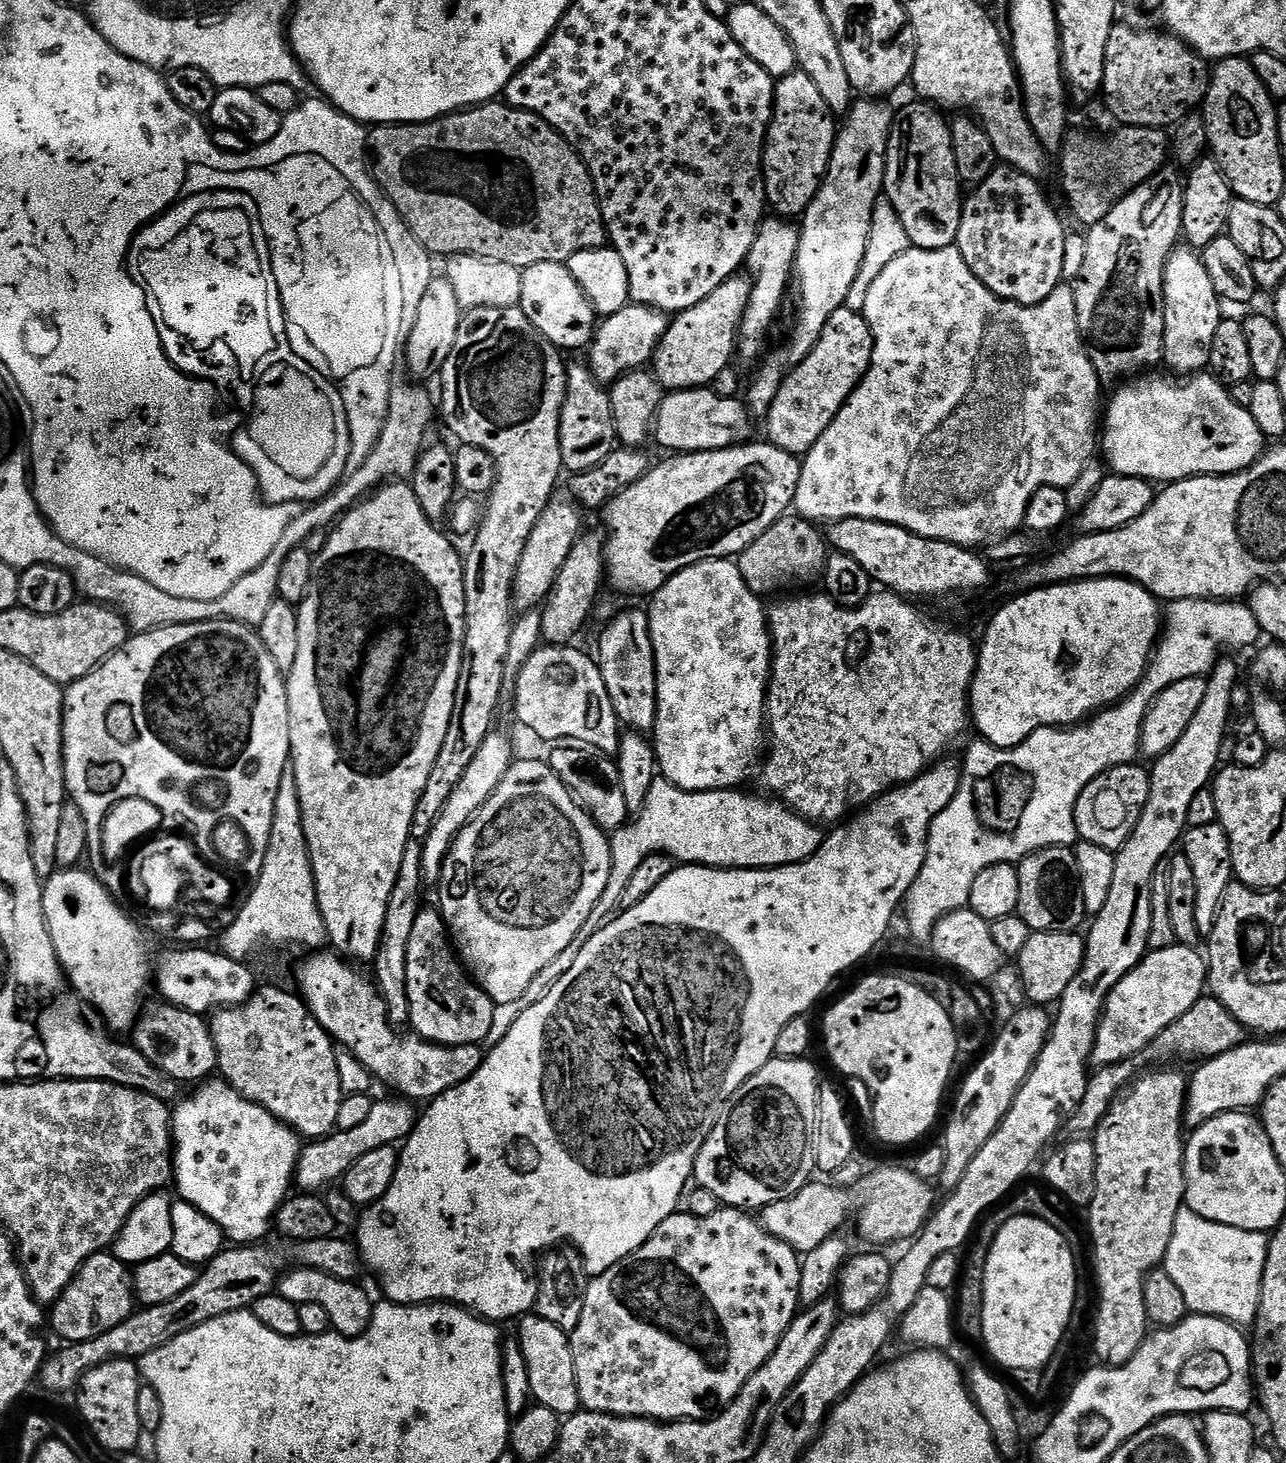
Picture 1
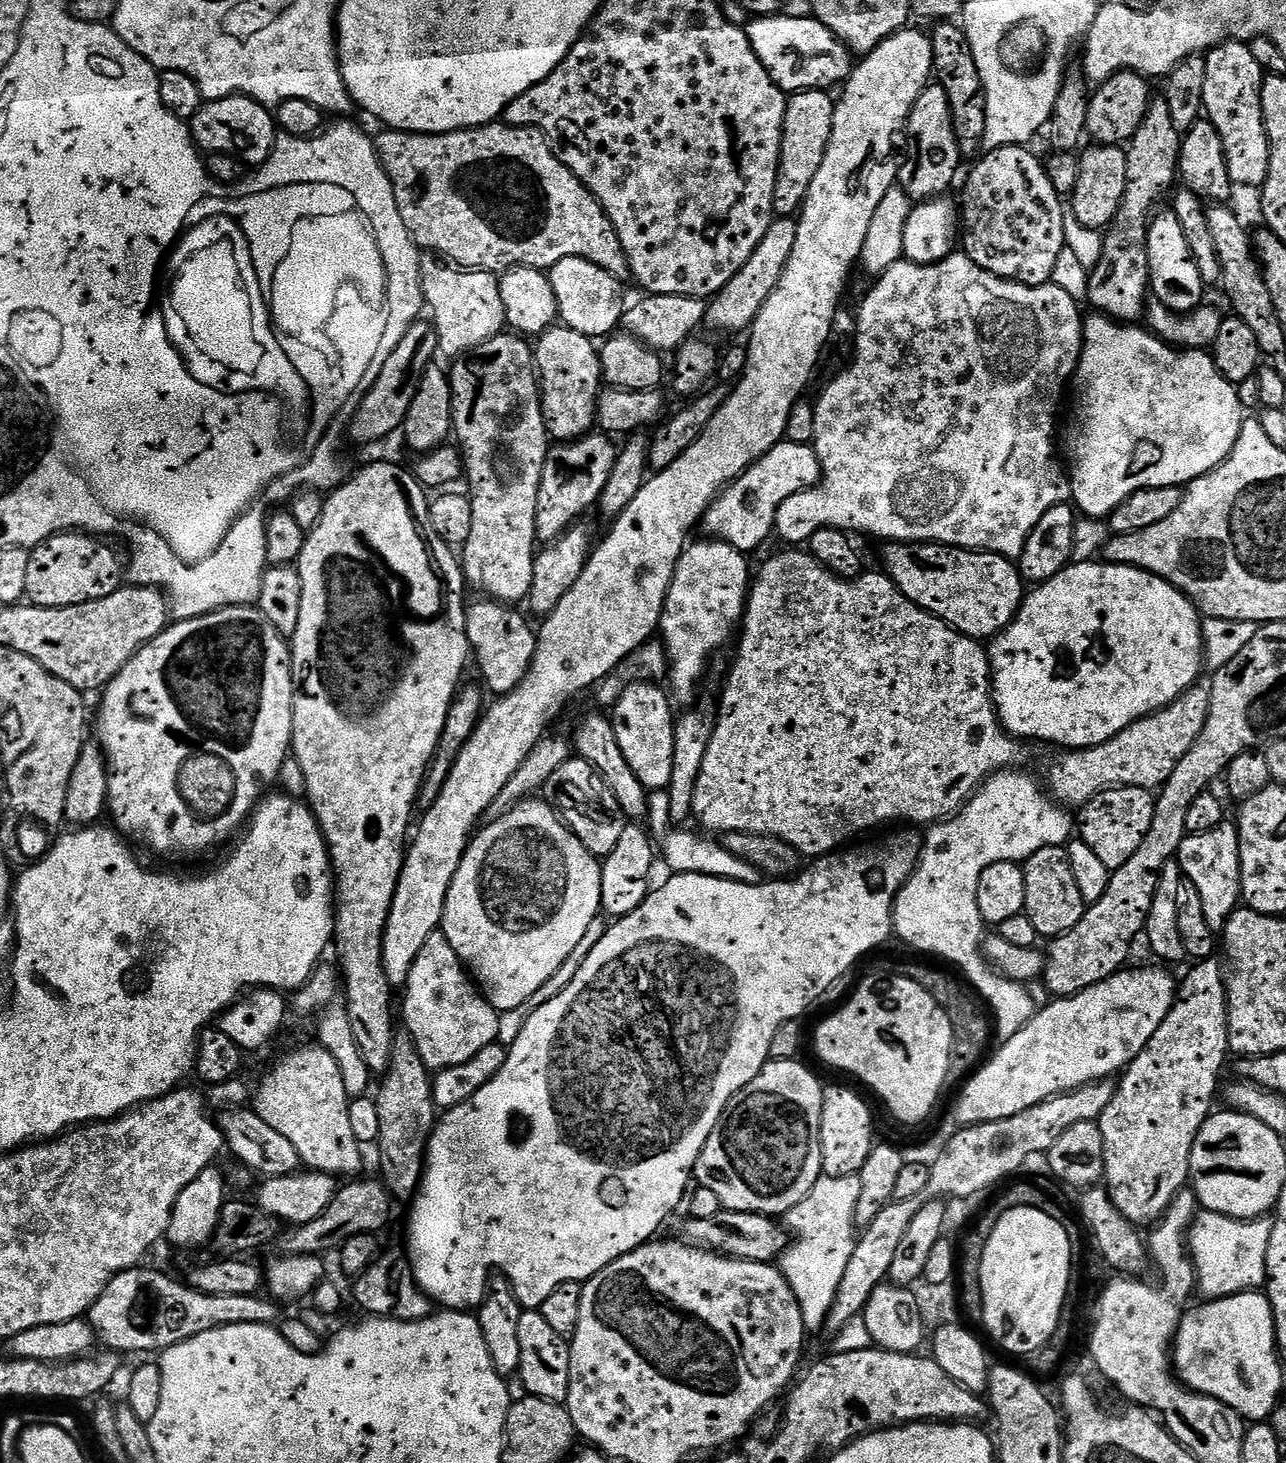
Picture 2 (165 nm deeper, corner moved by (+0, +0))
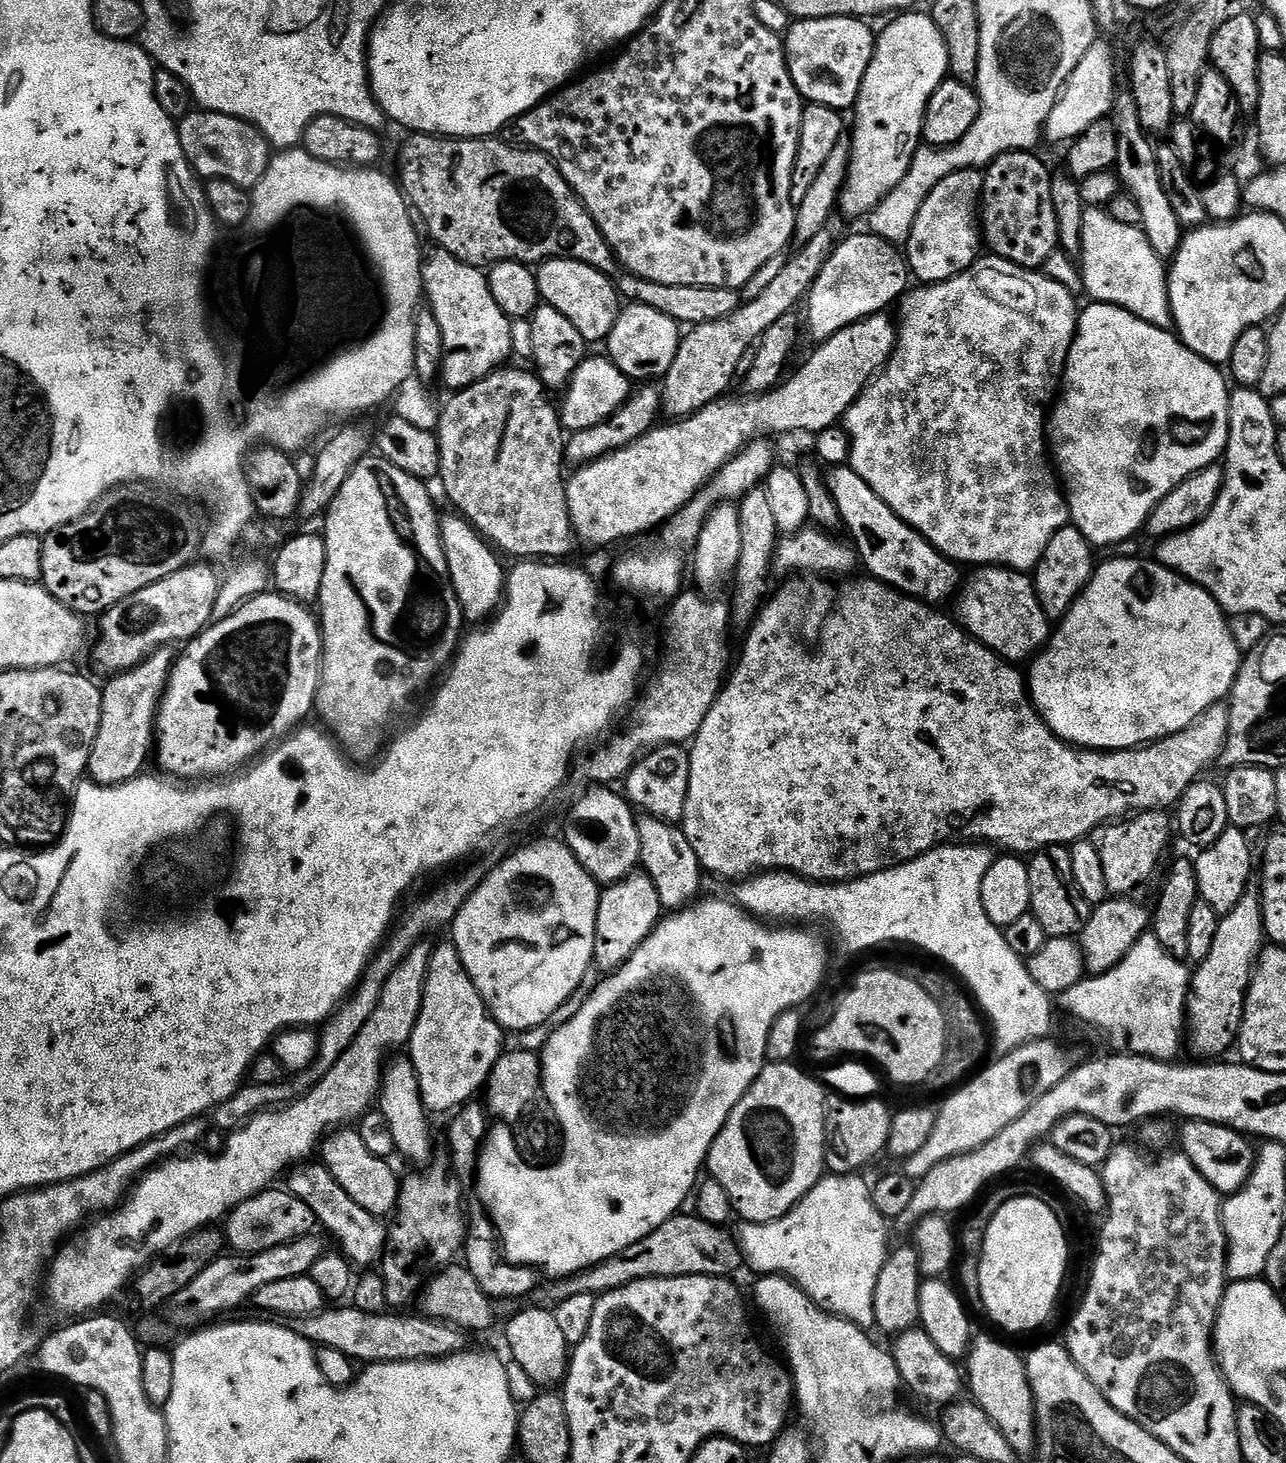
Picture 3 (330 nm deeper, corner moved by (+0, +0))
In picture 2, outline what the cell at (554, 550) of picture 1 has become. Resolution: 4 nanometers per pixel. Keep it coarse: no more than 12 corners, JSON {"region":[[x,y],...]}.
{"region":[[589,434],[549,447],[536,538],[556,543],[595,509],[617,445]]}

